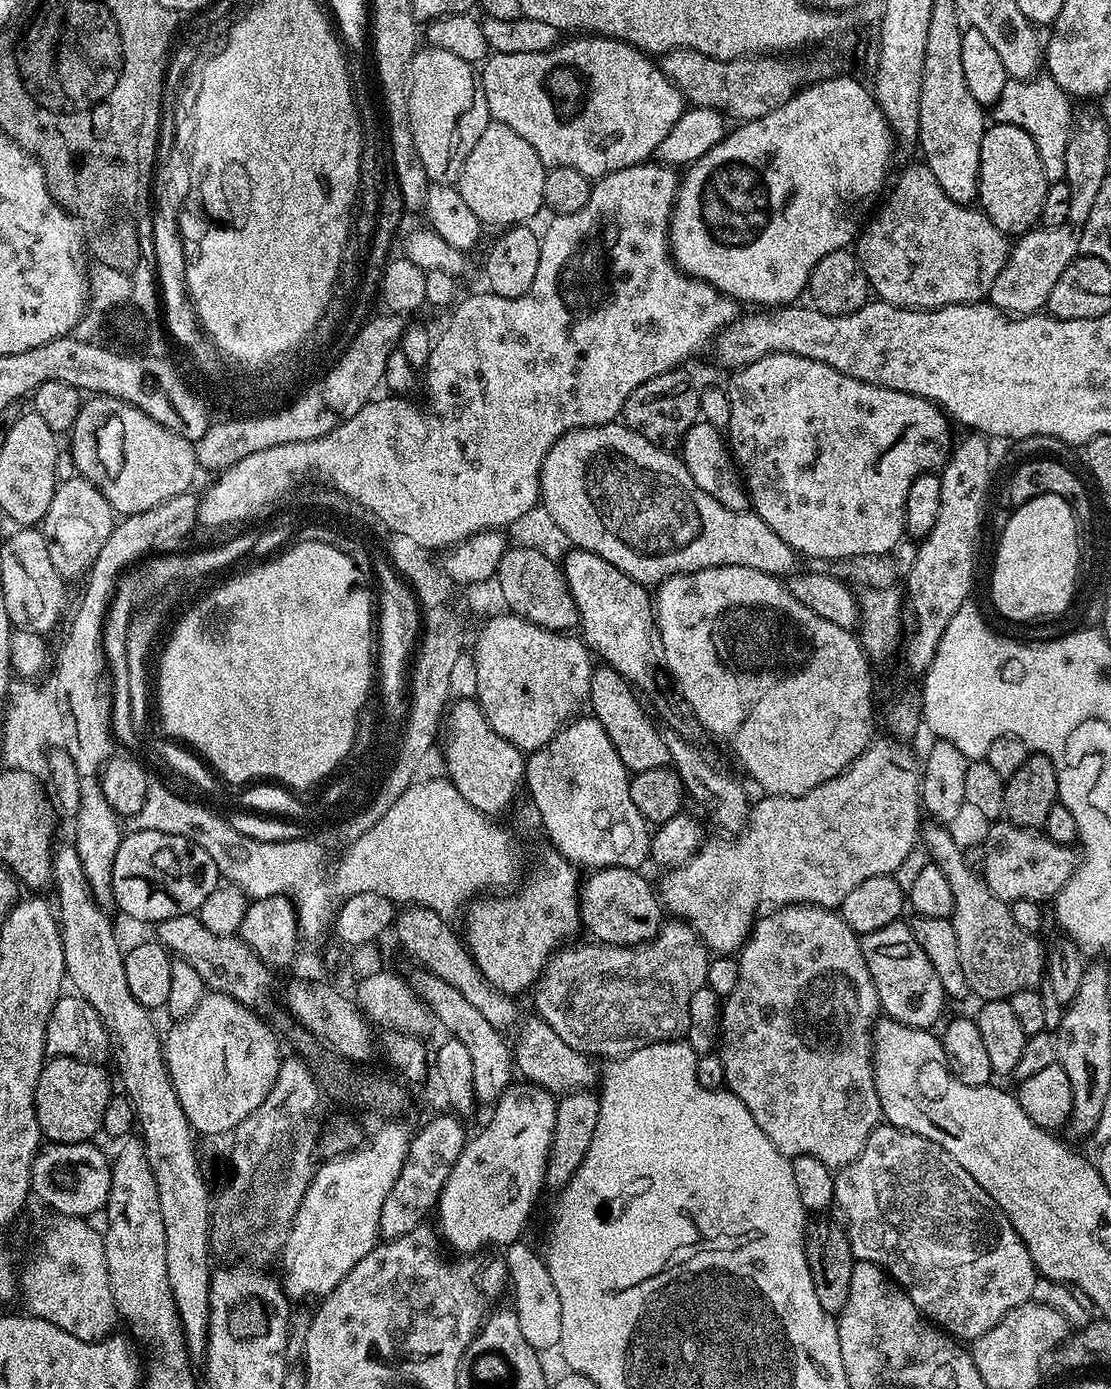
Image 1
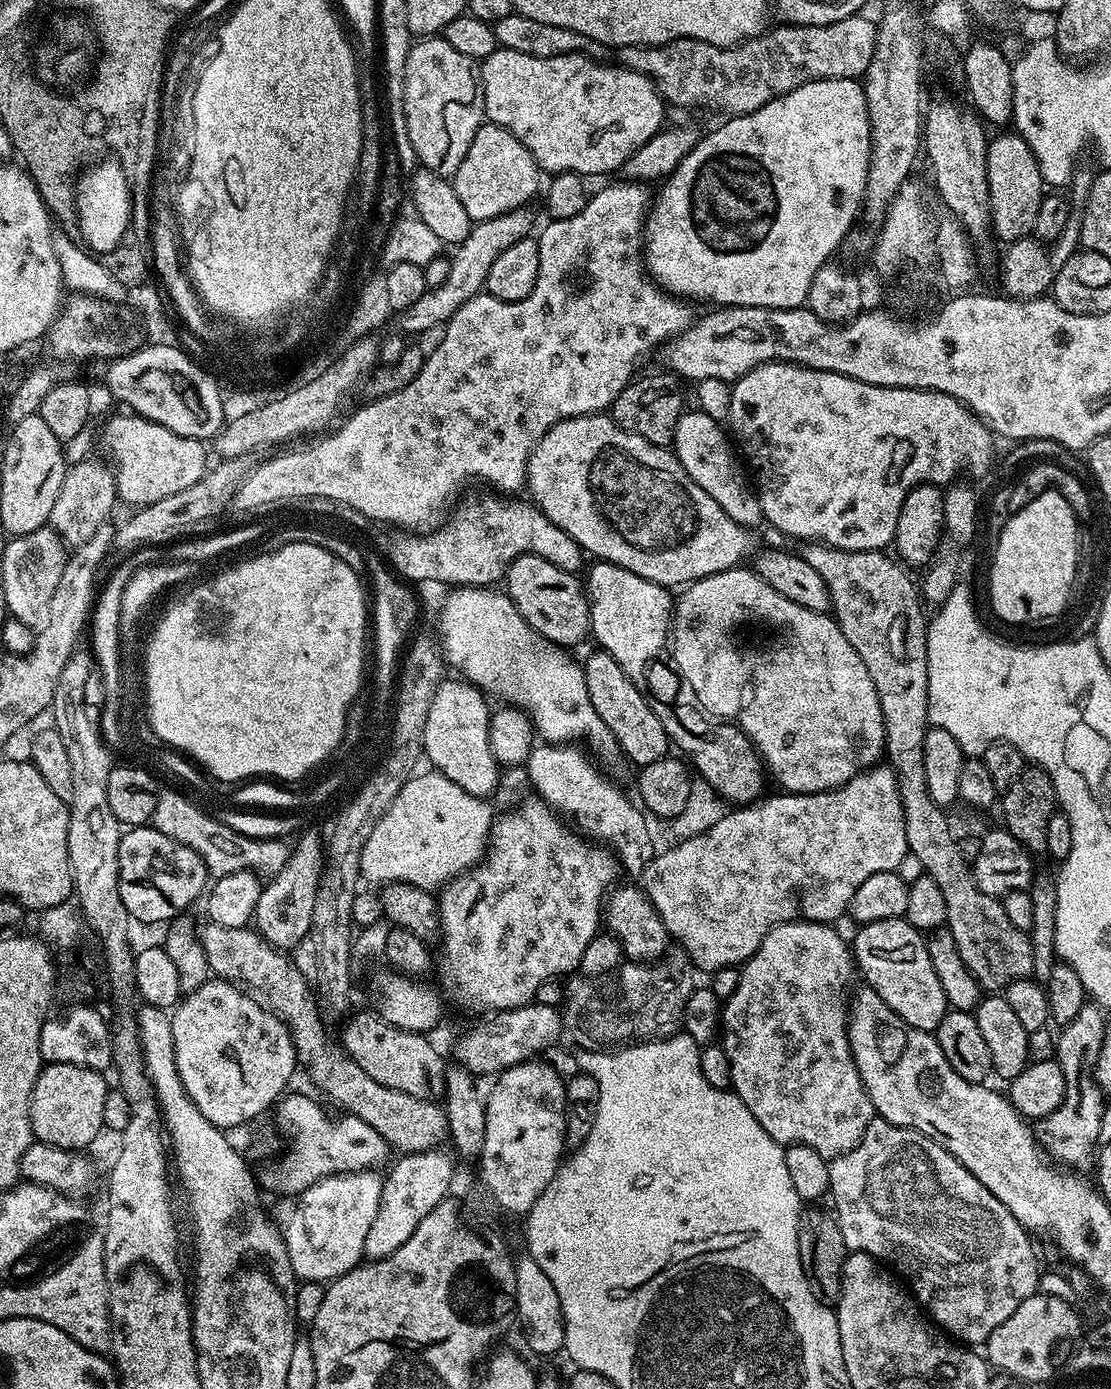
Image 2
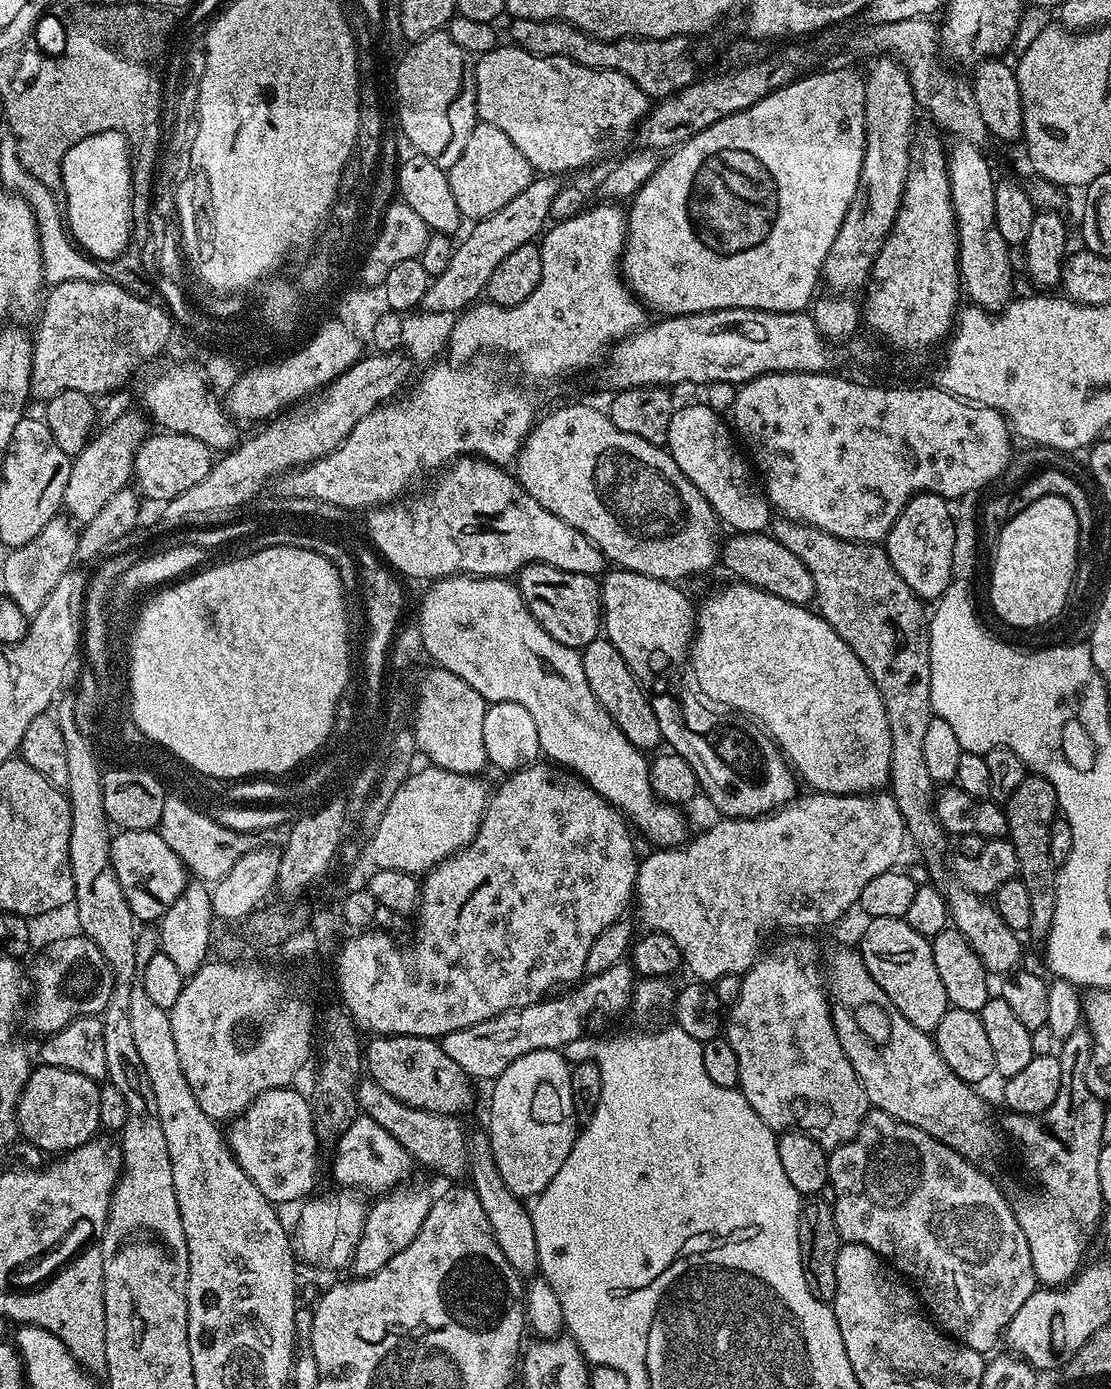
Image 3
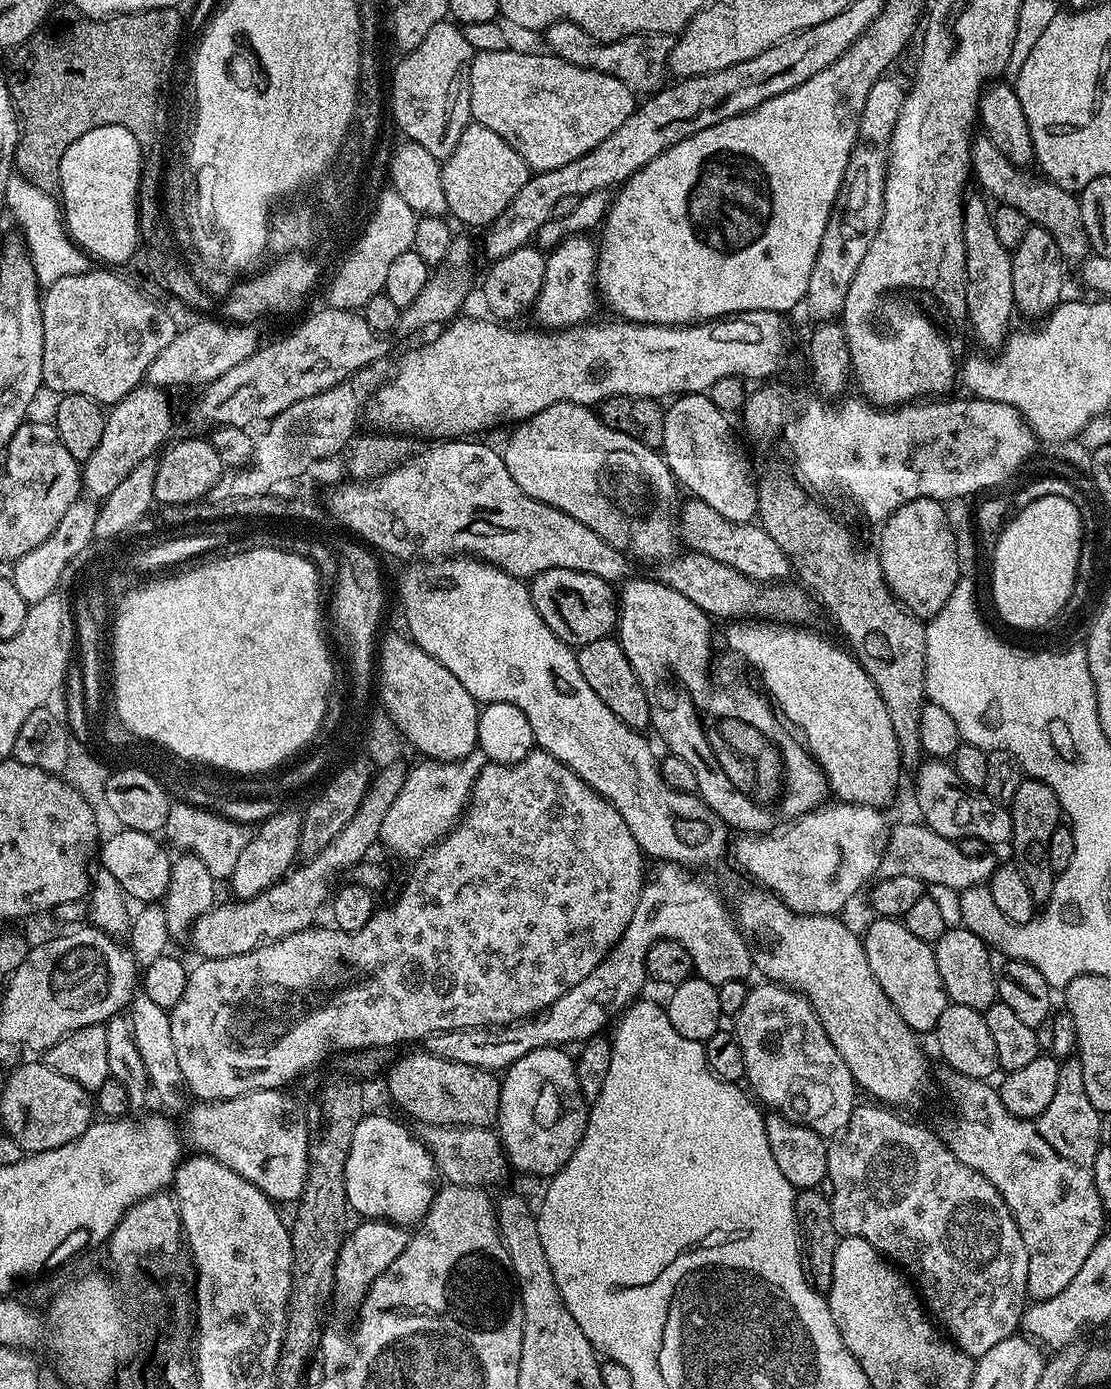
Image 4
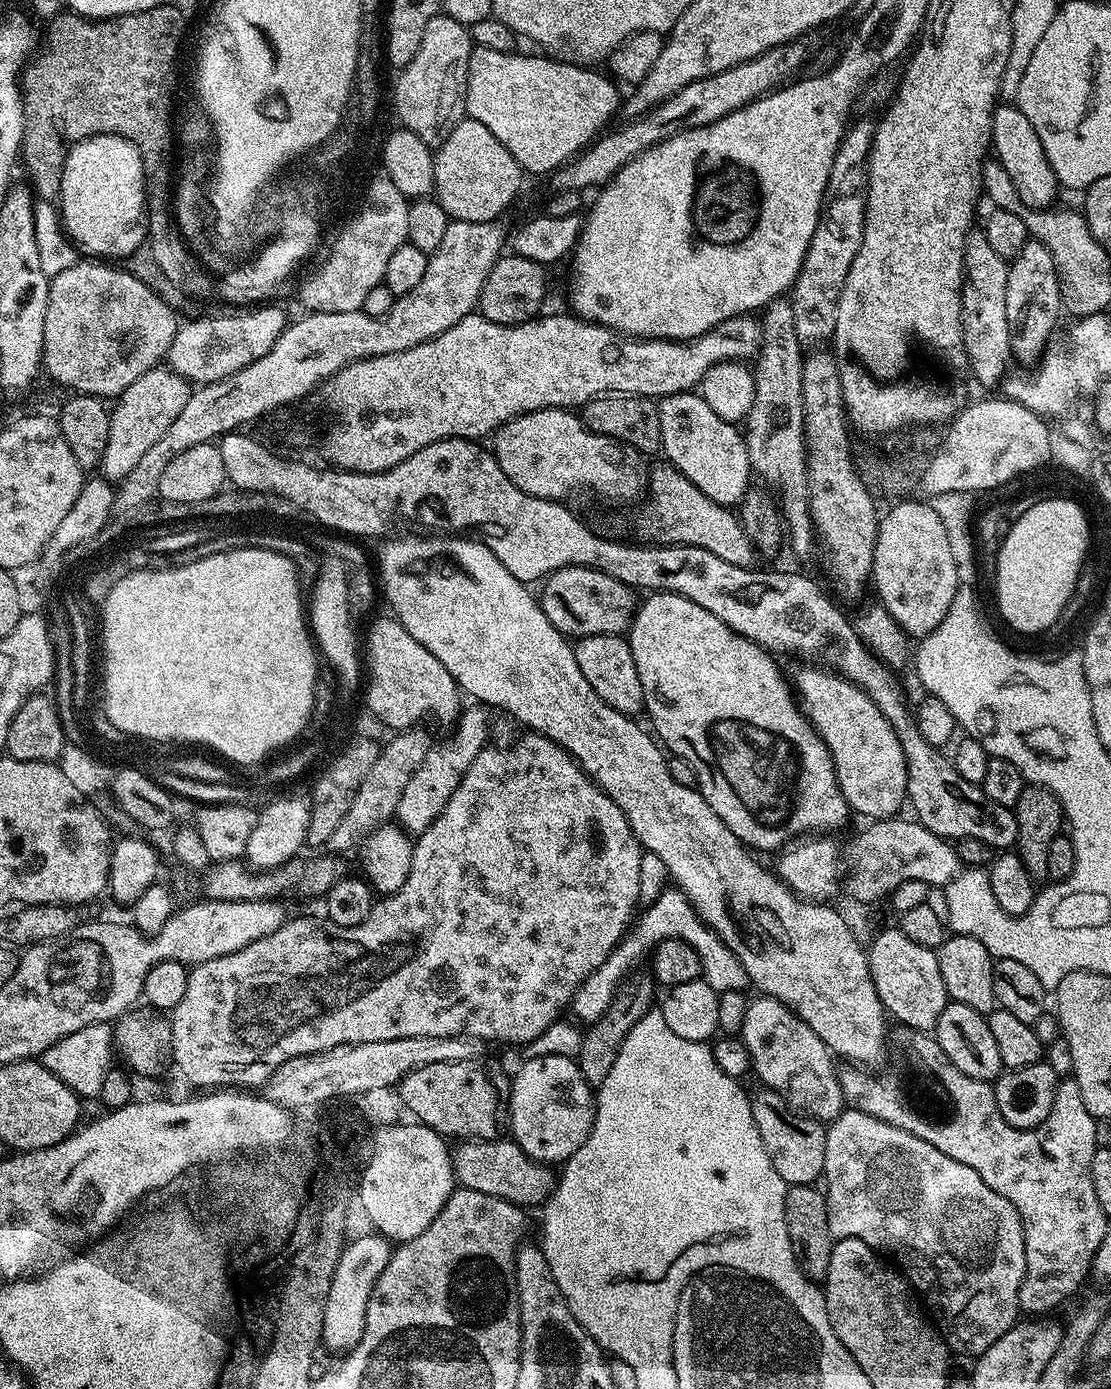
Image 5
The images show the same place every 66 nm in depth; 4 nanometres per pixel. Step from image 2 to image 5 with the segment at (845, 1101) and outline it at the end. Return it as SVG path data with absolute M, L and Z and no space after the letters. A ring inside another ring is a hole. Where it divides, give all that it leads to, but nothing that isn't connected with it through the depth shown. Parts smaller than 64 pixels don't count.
M763 994L755 998L749 999L746 1016L738 1033L746 1050L750 1050L754 1076L764 1083L761 1085L767 1091L782 1094L789 1106L805 1116L812 1116L821 1122L837 1120L846 1105L837 1061L822 1038L818 1038L818 1034L814 1034L814 1030L802 1022L798 1013L782 1001Z

